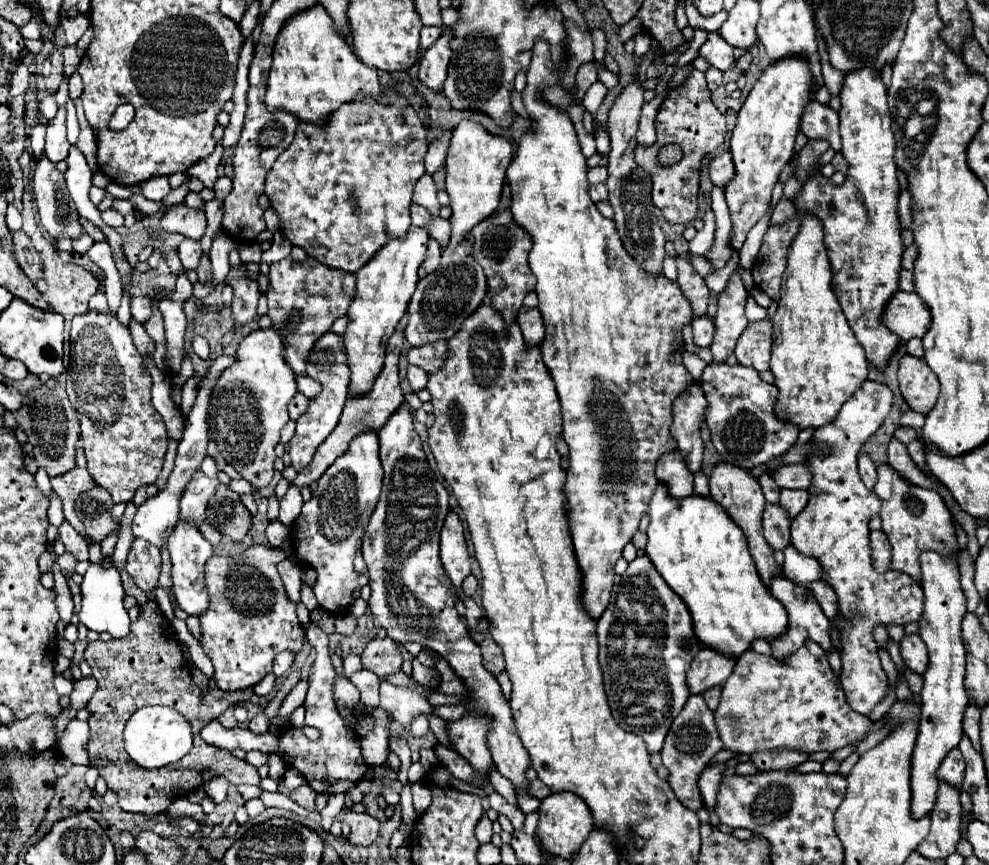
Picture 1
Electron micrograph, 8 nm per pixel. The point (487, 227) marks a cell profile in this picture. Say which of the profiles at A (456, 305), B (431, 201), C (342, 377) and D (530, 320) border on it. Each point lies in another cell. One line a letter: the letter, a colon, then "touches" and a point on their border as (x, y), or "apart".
A: touches (475, 258)
B: apart
C: apart
D: touches (522, 304)

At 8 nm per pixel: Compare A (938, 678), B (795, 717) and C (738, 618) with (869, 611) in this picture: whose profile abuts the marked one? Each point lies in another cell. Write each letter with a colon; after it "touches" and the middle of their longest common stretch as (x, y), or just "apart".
A: touches (923, 603)
B: touches (848, 702)
C: apart

